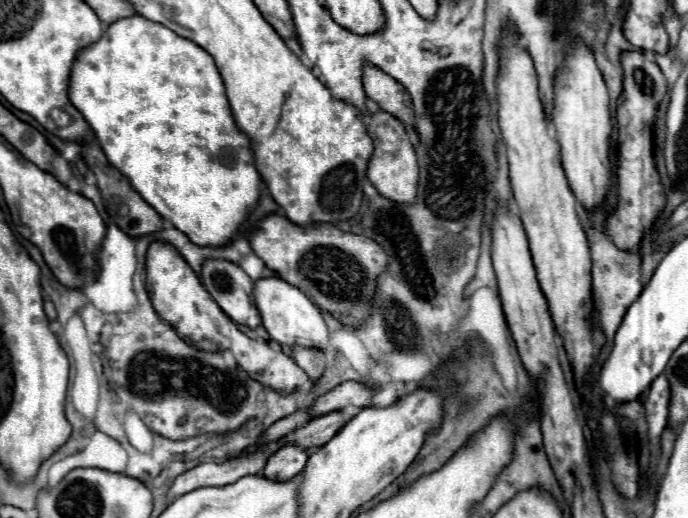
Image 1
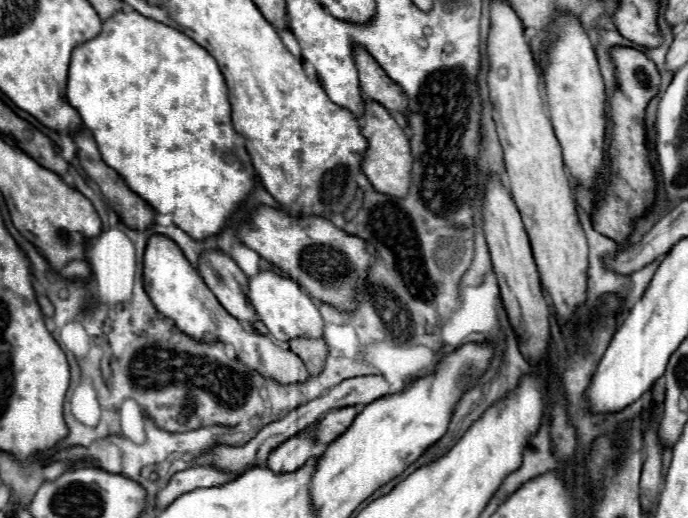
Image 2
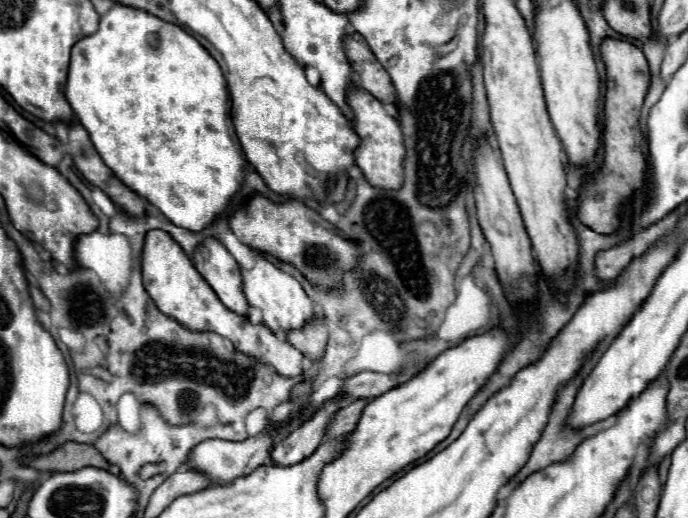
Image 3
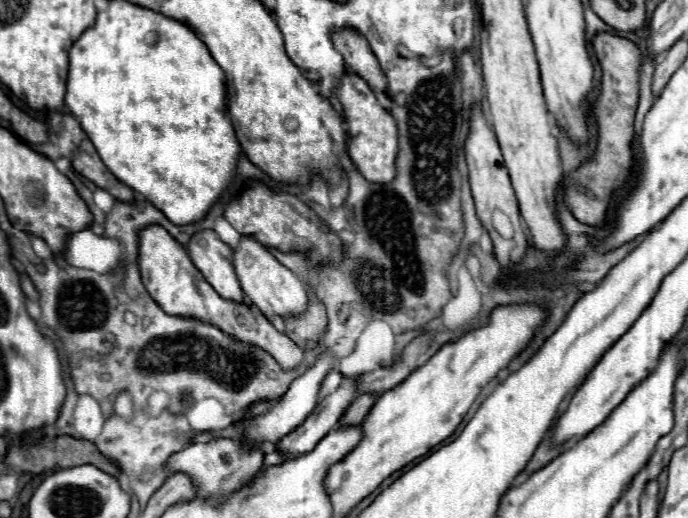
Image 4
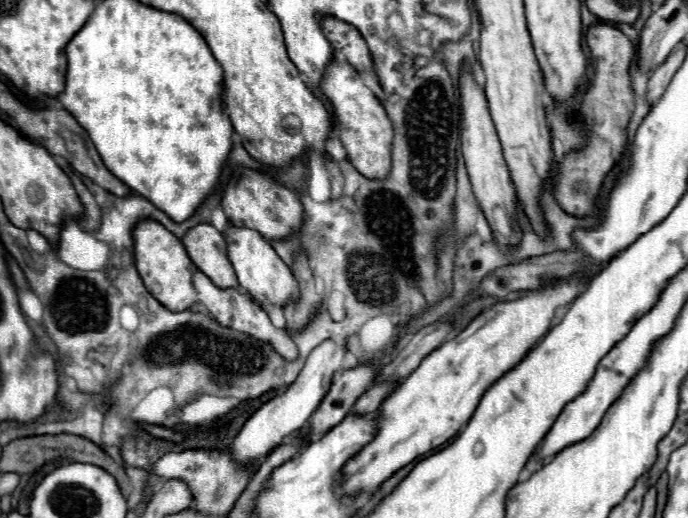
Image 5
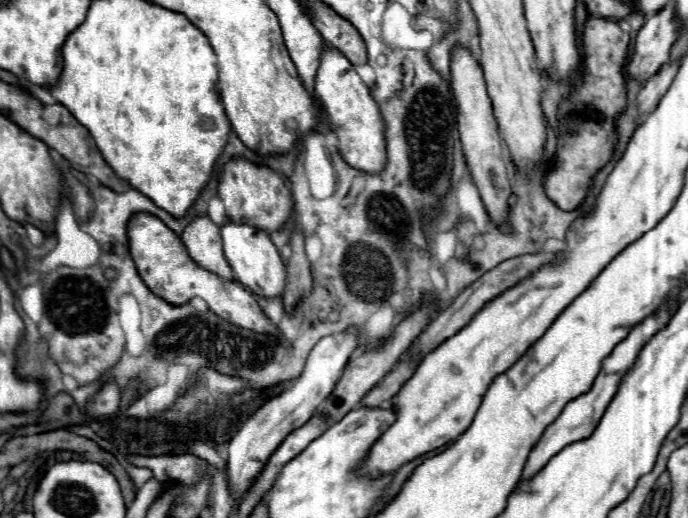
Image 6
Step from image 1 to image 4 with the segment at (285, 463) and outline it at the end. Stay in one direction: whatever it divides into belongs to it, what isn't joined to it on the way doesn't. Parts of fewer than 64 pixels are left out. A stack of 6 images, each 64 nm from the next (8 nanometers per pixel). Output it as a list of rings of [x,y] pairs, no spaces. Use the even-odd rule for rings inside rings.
[[[344,376],[340,388],[330,396],[326,396],[314,408],[314,412],[304,420],[304,424],[300,424],[290,434],[278,440],[276,452],[282,454],[286,460],[292,460],[310,452],[336,426],[336,422],[340,420],[340,414],[344,414],[344,410],[356,398],[356,386],[352,386],[352,382],[356,382],[356,378]]]

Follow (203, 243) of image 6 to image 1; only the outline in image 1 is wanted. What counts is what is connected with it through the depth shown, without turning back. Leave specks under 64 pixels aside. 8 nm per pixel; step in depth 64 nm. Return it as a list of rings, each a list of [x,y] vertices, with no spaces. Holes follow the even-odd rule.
[[[208,260],[202,270],[204,288],[212,294],[216,304],[236,322],[248,328],[262,324],[260,312],[254,304],[254,280],[228,260]]]

